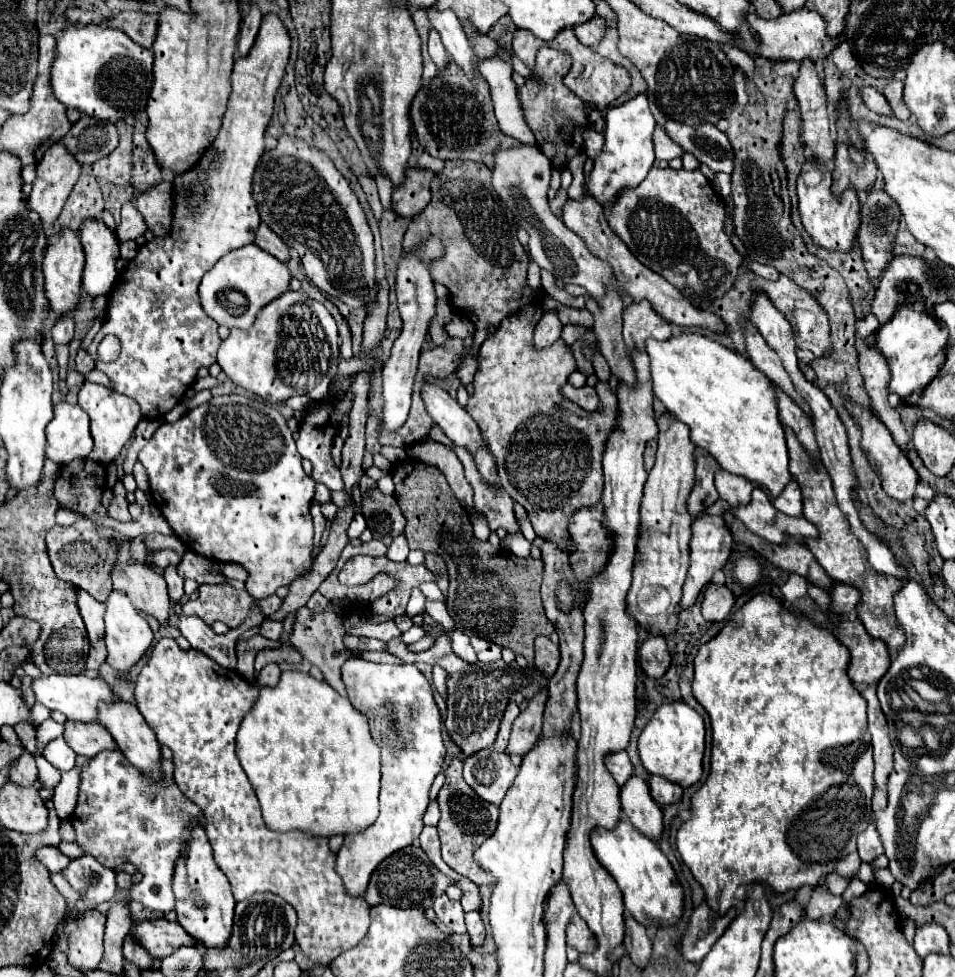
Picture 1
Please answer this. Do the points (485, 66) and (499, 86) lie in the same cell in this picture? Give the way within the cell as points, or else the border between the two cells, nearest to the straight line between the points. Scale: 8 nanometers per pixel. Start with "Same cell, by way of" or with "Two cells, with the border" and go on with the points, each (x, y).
Same cell, by way of (495, 76)

